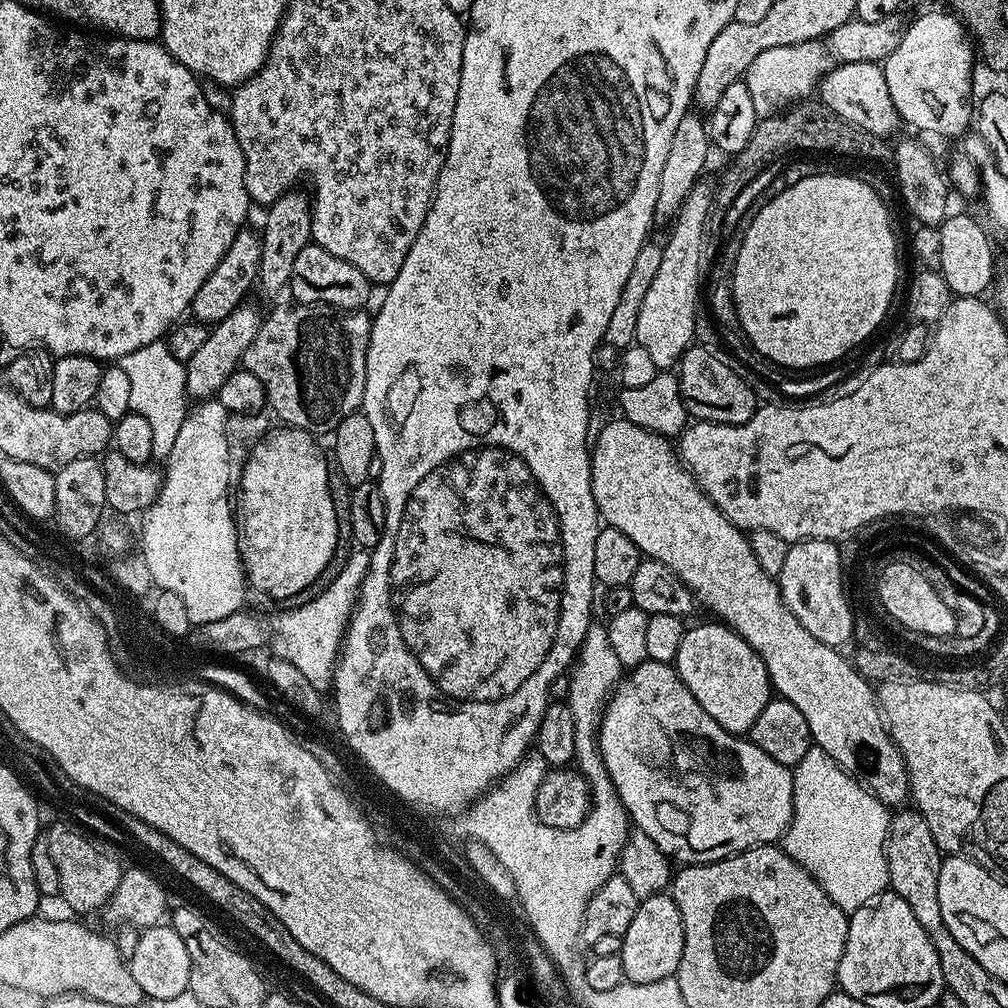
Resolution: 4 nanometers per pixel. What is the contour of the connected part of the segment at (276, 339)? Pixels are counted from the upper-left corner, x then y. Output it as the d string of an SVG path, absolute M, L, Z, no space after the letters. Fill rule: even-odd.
M299 302L280 304L265 315L250 350L242 361L243 371L254 374L264 387L267 407L276 411L277 421L289 428L301 428L313 434L331 433L350 413L364 402L366 354L370 346L372 316L364 310L337 310Z

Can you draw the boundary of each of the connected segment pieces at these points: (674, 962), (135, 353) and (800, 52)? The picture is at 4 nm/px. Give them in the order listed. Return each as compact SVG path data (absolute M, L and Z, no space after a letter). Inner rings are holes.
M659 894L641 899L630 930L626 930L619 952L624 967L624 979L630 983L652 983L675 977L682 962L684 927L682 914L671 895Z
M164 340L150 342L150 346L138 346L130 354L121 356L118 366L130 377L130 409L142 414L154 434L153 457L167 458L174 450L174 438L182 430L182 422L190 411L190 397L186 391L186 364L175 357Z
M811 40L790 46L774 46L774 50L762 50L758 58L749 66L746 83L750 90L750 99L754 102L757 117L775 116L797 102L804 102L813 95L821 77L827 75L834 60L820 40Z

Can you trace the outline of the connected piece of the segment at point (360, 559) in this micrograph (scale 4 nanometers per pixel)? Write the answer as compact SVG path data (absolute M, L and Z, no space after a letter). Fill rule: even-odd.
M355 550L348 556L348 561L340 568L340 573L317 594L313 600L284 612L274 620L274 635L270 640L270 648L281 660L294 662L314 687L324 690L332 683L332 674L344 643L344 631L348 628L348 619L352 609L360 598L360 583L368 573L369 553Z

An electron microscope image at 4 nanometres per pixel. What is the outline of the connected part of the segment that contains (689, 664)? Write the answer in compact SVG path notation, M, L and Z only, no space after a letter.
M723 622L711 623L685 631L674 667L682 682L686 682L686 690L698 698L698 706L702 706L718 726L728 732L747 734L774 696L768 667L735 630Z

